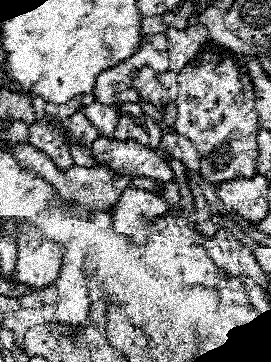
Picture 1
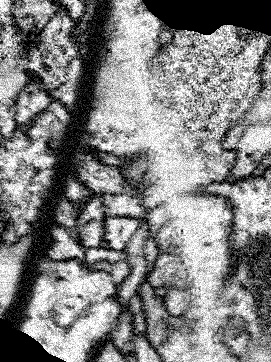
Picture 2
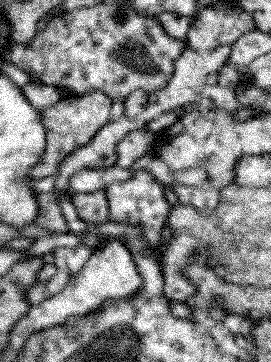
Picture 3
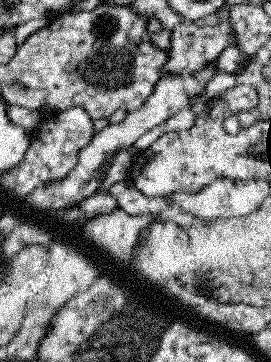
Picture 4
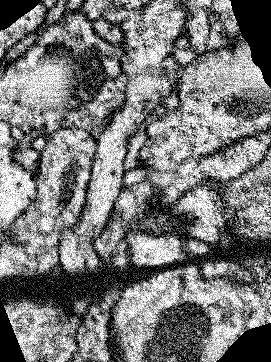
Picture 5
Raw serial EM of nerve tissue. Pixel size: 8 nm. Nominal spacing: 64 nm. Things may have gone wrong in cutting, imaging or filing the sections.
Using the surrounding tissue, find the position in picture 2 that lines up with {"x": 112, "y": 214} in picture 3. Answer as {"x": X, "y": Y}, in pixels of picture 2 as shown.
{"x": 141, "y": 219}

